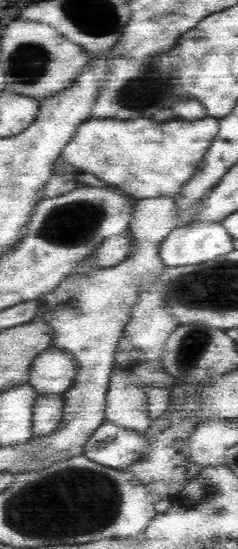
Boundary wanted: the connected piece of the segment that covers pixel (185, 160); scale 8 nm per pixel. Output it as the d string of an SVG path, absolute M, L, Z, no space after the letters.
M217 117L199 121L169 119L165 123L149 119L87 119L65 145L61 159L83 173L93 173L107 185L115 185L135 201L159 195L179 195L183 185L199 169L199 163L203 163L219 129L221 119Z

